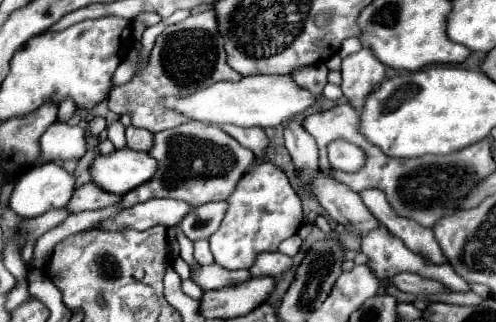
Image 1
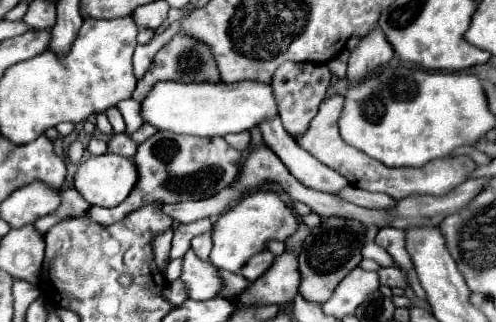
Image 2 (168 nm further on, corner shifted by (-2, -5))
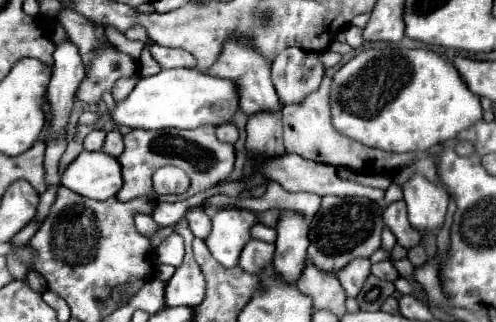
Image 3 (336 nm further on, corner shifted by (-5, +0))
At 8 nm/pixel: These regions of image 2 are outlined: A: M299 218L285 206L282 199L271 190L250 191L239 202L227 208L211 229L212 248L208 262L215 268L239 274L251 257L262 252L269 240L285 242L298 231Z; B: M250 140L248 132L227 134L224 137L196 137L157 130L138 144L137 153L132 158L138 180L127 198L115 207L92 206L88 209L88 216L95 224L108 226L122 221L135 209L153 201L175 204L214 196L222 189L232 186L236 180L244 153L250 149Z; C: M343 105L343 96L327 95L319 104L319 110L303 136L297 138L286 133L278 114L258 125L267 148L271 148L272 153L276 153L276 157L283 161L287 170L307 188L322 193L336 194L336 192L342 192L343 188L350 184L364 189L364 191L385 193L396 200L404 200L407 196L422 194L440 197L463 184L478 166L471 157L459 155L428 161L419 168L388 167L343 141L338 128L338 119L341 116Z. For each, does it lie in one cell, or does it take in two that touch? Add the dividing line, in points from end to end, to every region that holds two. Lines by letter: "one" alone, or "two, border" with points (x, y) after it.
A: one
B: two, border (224, 137), (233, 148), (243, 153)
C: two, border (295, 138), (294, 140), (302, 148), (319, 161), (342, 174), (349, 183)

